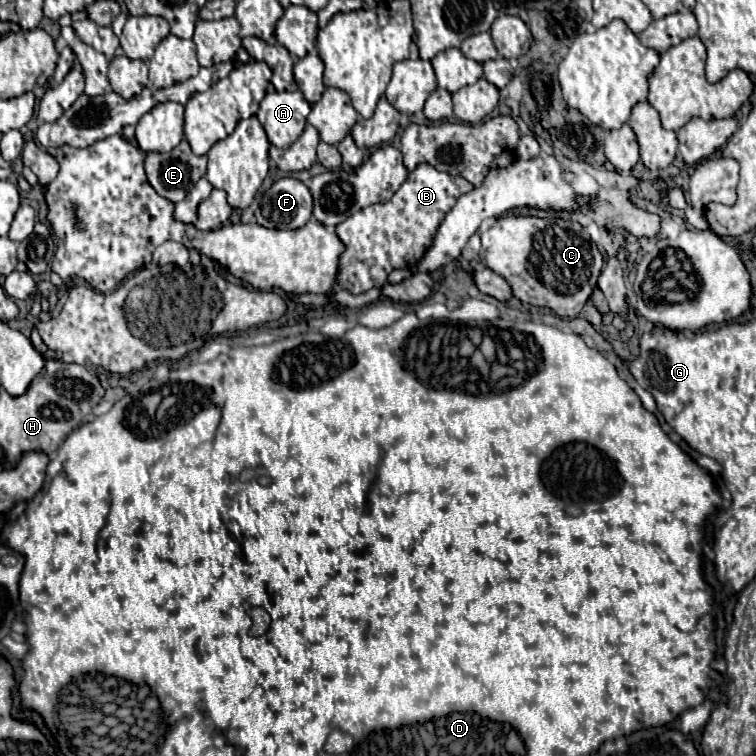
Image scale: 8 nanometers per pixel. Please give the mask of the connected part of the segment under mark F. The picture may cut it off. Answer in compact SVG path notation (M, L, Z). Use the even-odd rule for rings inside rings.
M292 177L278 179L260 201L258 223L270 229L298 229L312 217L310 189Z

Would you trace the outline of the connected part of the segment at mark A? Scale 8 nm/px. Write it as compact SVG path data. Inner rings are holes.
M272 91L266 93L266 97L260 101L256 117L264 127L268 141L280 149L286 149L302 135L308 113L310 103L302 97L300 91Z

